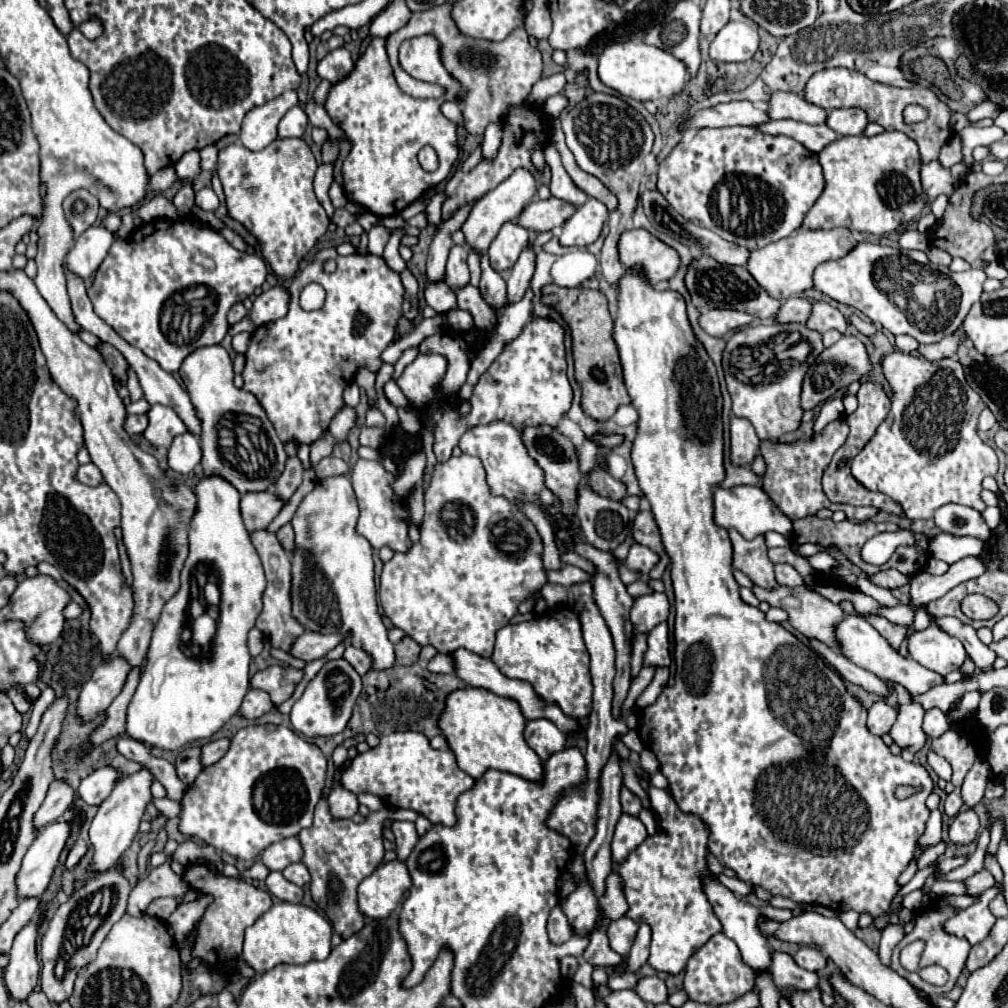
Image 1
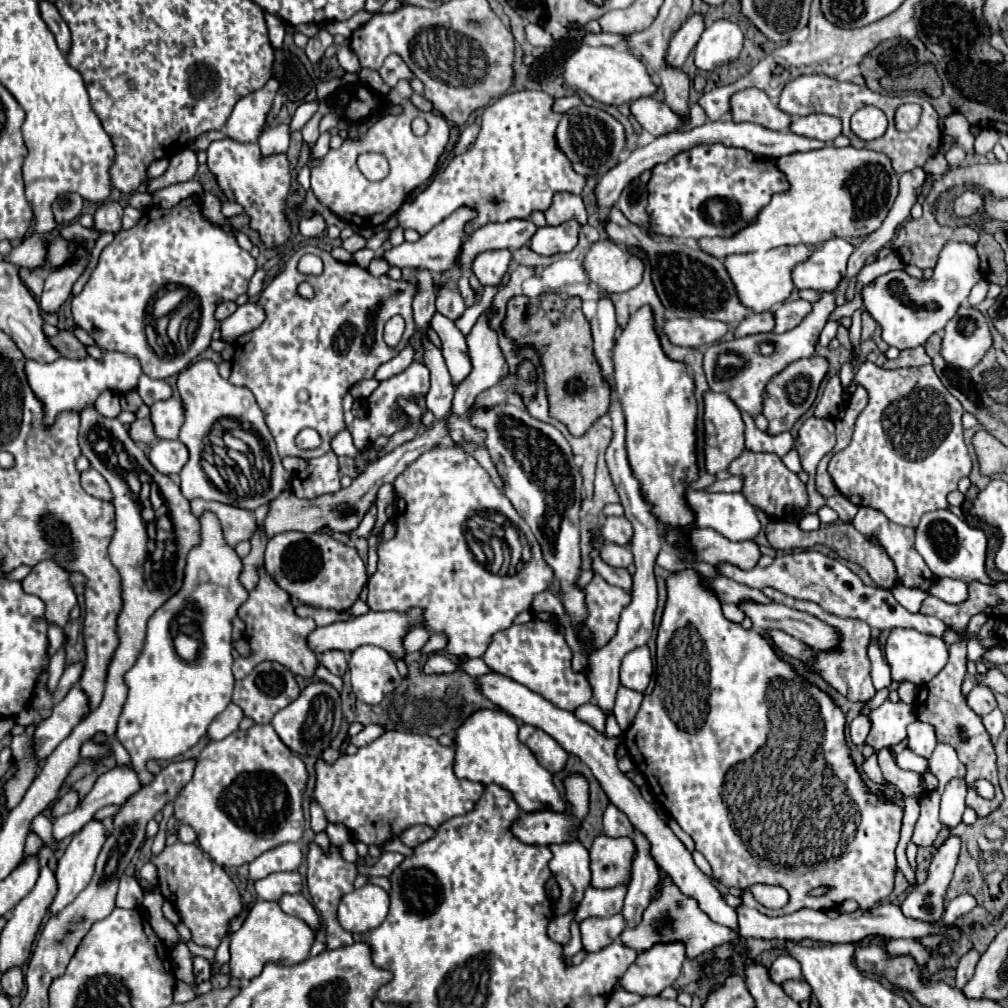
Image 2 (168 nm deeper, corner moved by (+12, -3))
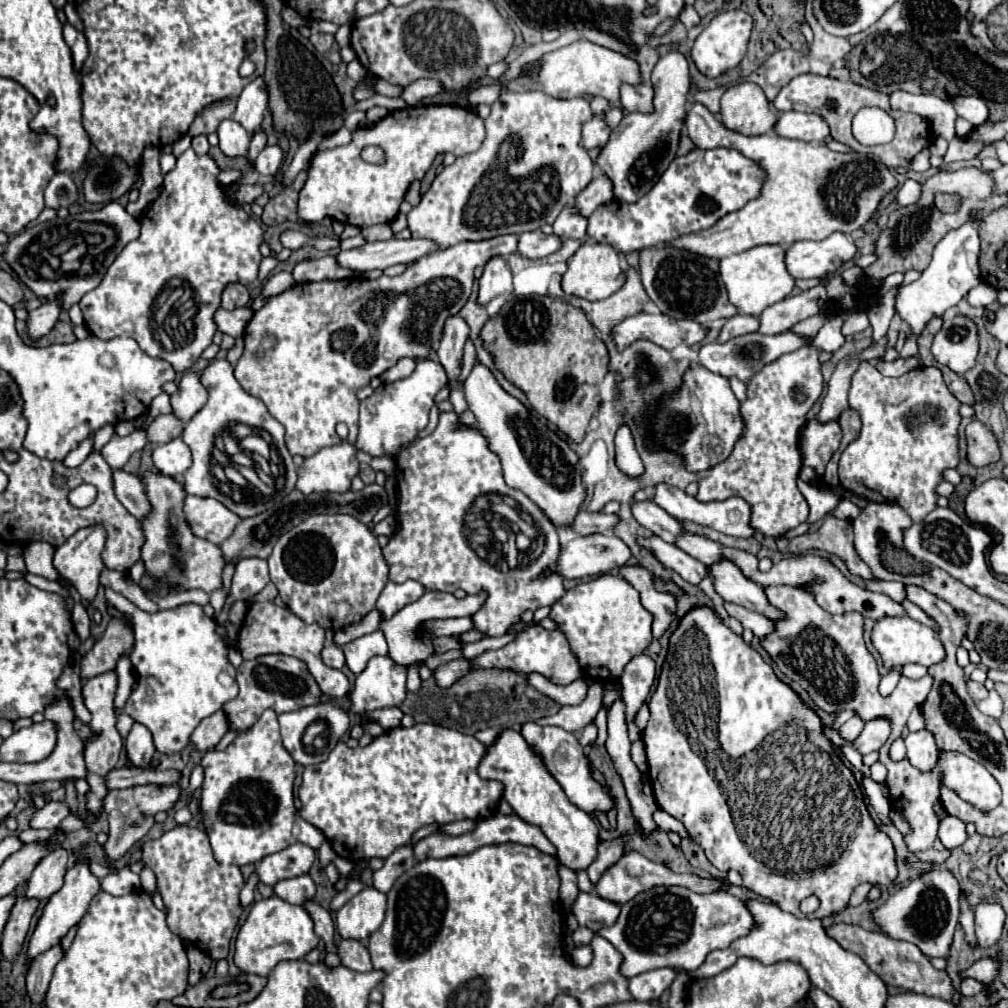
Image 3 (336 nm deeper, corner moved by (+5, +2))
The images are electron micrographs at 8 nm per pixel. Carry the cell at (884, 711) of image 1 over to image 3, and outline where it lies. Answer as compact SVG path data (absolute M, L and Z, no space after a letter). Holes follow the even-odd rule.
M855 715L855 717L851 717L847 723L841 725L839 733L841 733L843 739L847 739L847 741L855 741L855 739L859 737L859 733L863 731L863 727L865 727L865 721L863 721L861 717Z

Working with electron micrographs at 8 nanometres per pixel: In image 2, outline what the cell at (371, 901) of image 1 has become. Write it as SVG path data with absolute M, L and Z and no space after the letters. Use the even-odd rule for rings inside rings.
M364 884L340 900L338 922L346 932L364 934L384 922L388 914L388 894L380 886Z

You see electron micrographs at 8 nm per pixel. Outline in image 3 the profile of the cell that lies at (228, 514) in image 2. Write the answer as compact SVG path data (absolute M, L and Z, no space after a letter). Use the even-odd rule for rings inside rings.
M187 495L185 511L195 535L217 545L231 537L235 527L241 523L241 517L237 513L211 497Z

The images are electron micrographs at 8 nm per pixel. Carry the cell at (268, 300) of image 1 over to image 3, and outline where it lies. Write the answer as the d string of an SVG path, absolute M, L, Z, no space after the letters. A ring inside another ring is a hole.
M239 307L235 311L227 311L227 309L217 309L215 313L215 323L219 327L219 331L231 335L231 337L241 337L247 323L253 317L253 309L251 307Z

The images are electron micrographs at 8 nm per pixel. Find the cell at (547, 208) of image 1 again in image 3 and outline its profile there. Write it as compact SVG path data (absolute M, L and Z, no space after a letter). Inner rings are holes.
M499 235L499 237L493 237L493 239L463 241L463 243L457 243L457 245L453 245L453 247L447 247L447 249L435 249L435 251L431 251L429 255L421 257L419 261L411 263L411 265L407 267L407 271L401 273L401 275L397 275L397 277L381 275L379 279L359 279L359 277L351 277L351 279L343 279L343 281L295 283L293 287L285 289L283 293L267 297L265 305L253 315L253 319L251 319L251 323L247 325L245 335L243 335L243 339L245 339L245 349L243 349L241 359L239 359L237 365L235 365L235 377L237 377L237 381L245 387L245 391L249 391L251 395L259 397L259 399L267 405L269 413L271 413L279 423L283 423L283 427L285 427L285 431L287 431L287 433L285 433L285 445L287 445L287 449L289 449L291 455L311 457L311 455L315 455L315 453L317 453L319 449L323 449L323 447L339 445L341 439L339 439L339 435L335 433L335 425L337 425L339 421L347 423L347 427L349 427L349 437L347 437L347 441L349 441L349 443L355 443L355 437L357 437L357 415L359 415L357 391L359 391L361 387L369 385L369 381L371 381L373 377L379 377L385 369L389 369L391 365L395 365L401 357L423 359L423 357L429 355L431 349L437 349L439 339L441 339L441 331L443 331L443 319L445 319L447 315L459 313L461 307L467 303L467 299L469 299L469 295L471 295L471 285L473 285L473 279L475 279L475 277L473 277L475 267L477 267L477 265L485 265L485 263L487 263L491 257L495 257L495 255L509 255L509 253L513 253L513 251L517 251L517 235ZM267 335L275 337L277 343L275 343L275 347L271 347L271 349L263 351L261 355L257 355L259 349L261 349L261 341L263 341L263 337L267 337Z

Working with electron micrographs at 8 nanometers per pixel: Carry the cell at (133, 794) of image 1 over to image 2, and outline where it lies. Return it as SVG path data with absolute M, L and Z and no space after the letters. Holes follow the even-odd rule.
M98 820L88 822L78 834L72 836L72 842L58 860L58 894L50 906L50 914L64 910L88 886L104 840L104 826Z

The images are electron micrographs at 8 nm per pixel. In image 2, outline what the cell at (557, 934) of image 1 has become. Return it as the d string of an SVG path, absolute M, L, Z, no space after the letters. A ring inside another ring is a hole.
M574 908L564 916L556 916L548 926L548 936L562 946L570 942L570 920L573 920L576 910Z

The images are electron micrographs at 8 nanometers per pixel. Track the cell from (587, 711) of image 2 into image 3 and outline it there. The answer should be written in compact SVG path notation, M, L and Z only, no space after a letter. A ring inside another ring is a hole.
M527 673L525 675L527 683L537 689L539 693L543 693L545 697L553 699L557 705L579 705L585 699L585 691L583 691L583 679L575 679L569 685L555 685L549 679L545 679L539 673Z

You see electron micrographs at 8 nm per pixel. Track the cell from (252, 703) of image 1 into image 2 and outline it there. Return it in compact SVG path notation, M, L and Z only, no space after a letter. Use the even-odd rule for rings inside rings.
M228 704L228 708L212 720L206 736L210 740L222 740L222 738L226 738L226 736L230 736L232 732L238 730L238 724L240 724L242 718L244 718L242 710L236 704Z

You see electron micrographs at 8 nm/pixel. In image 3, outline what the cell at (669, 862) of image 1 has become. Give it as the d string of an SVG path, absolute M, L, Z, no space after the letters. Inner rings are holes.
M671 967L653 969L653 971L631 977L629 979L629 991L637 1001L657 999L665 989L671 987L675 977L677 977L677 969L671 969Z

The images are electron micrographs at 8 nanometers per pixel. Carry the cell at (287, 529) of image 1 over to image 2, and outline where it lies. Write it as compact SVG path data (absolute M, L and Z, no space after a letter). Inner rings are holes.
M282 532L268 540L264 554L264 570L268 576L306 606L346 612L358 598L368 580L366 564L352 544L338 542L330 534Z

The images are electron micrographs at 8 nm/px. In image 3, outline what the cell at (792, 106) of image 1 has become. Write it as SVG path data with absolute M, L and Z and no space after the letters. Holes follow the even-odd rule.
M747 81L733 85L725 91L725 95L721 99L721 115L723 115L725 127L729 127L737 133L743 133L743 135L769 133L775 129L775 123L777 123L777 113L773 113L769 109L769 101L767 101L763 89L757 83L747 83Z

